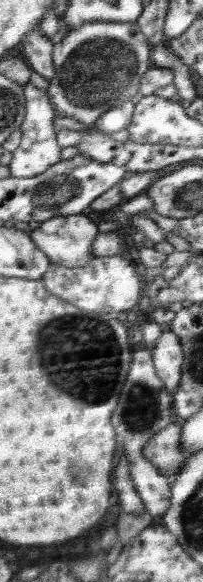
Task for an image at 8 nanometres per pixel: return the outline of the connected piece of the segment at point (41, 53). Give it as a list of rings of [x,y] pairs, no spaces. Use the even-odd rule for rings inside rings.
[[[38,24],[38,27],[34,28],[34,31],[26,36],[22,44],[30,67],[46,77],[48,81],[54,80],[54,76],[58,75],[54,60],[57,44],[54,44],[52,38],[44,35],[42,25]]]

